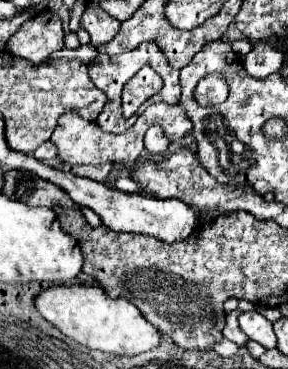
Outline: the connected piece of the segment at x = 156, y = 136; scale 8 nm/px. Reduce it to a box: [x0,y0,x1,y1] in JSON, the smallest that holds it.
[145,126,169,156]

